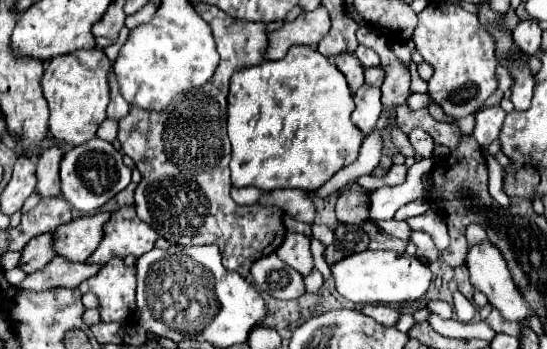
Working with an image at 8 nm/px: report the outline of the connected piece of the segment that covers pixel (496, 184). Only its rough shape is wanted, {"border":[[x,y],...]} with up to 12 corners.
{"border":[[492,159],[490,195],[502,207],[510,205],[508,195],[502,191],[502,167]]}

